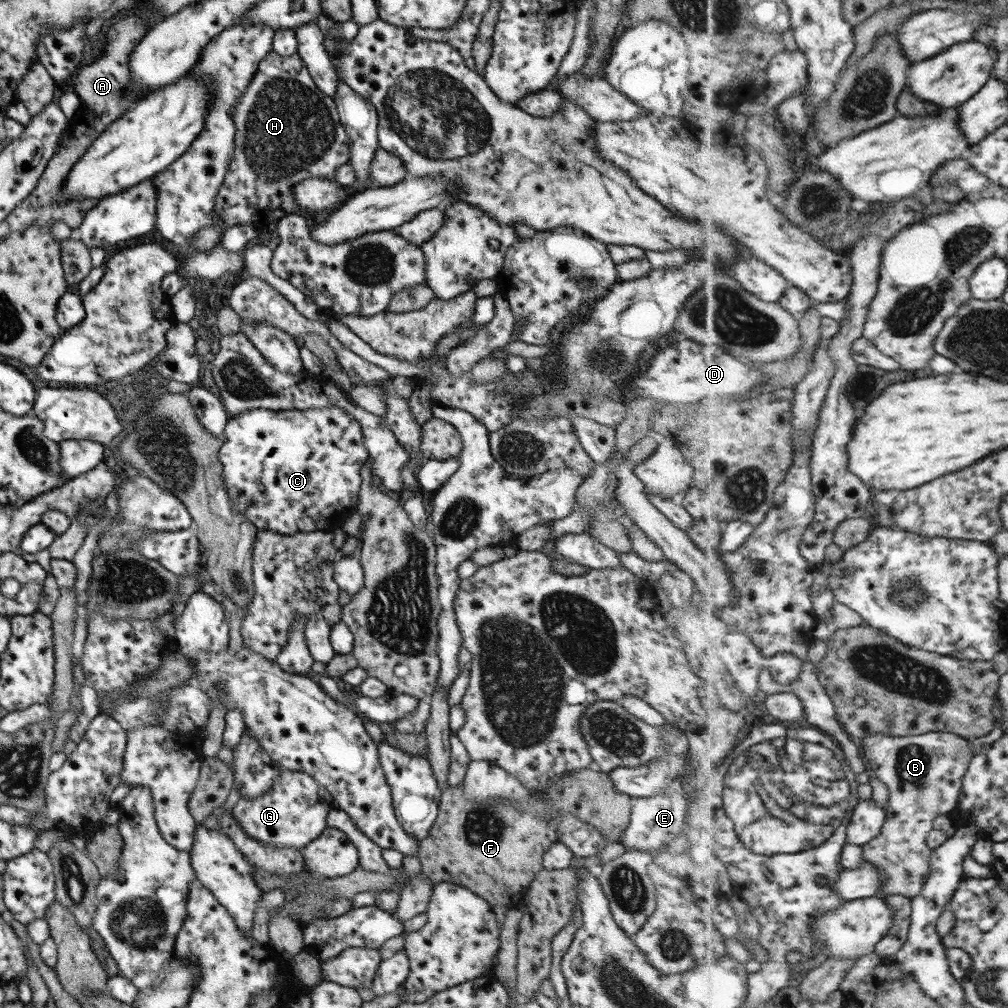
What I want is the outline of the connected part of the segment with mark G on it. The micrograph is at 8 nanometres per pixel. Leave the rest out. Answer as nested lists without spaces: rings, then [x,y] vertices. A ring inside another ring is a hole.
[[[279,768],[279,774],[273,779],[271,789],[255,799],[239,798],[231,813],[245,835],[267,847],[281,847],[300,851],[311,840],[325,830],[325,820],[329,810],[337,809],[337,804],[329,792],[317,787],[309,774],[287,771]]]

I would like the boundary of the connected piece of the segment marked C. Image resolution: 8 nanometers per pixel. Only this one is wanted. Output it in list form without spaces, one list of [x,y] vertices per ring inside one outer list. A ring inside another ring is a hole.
[[[342,408],[304,411],[251,409],[227,419],[223,439],[217,453],[222,466],[223,487],[235,510],[256,530],[269,530],[283,536],[315,530],[331,532],[340,528],[354,511],[360,484],[359,469],[366,462],[368,452],[357,420]]]

